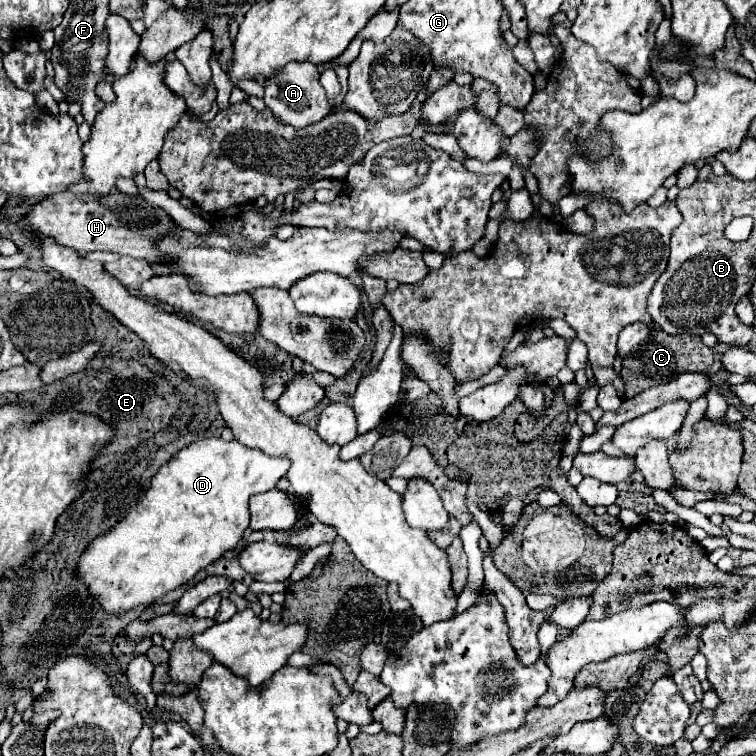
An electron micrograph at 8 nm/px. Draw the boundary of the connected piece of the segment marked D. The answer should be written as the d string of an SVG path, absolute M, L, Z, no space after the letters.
M204 438L204 440L192 442L190 446L182 448L168 464L164 464L164 466L156 472L156 476L154 476L152 482L150 482L148 496L142 498L142 500L138 502L138 508L136 508L134 512L130 512L124 520L120 520L120 522L118 522L114 528L110 528L108 532L104 532L104 534L100 534L100 536L96 536L94 540L90 540L90 544L86 546L84 554L82 554L80 560L78 560L78 566L76 566L76 572L74 572L76 580L82 582L82 584L88 588L90 596L100 604L100 608L102 608L108 616L112 616L112 614L122 614L122 612L132 612L132 610L138 608L138 606L150 606L150 604L154 604L154 602L160 600L164 594L168 594L168 592L172 592L174 588L182 586L184 582L192 580L202 568L206 568L208 564L220 560L220 558L224 556L224 552L236 548L236 544L240 542L240 538L242 538L242 534L244 534L244 530L248 528L248 522L250 522L250 512L248 512L248 498L250 498L250 494L254 494L254 492L268 492L270 488L274 488L274 484L284 476L284 472L288 472L288 468L290 468L290 462L288 462L284 456L274 458L274 456L264 454L262 450L248 450L248 448L242 446L240 442L224 442L222 438Z

